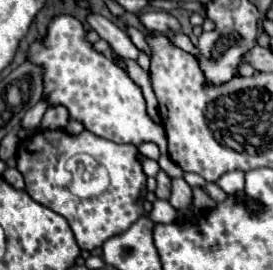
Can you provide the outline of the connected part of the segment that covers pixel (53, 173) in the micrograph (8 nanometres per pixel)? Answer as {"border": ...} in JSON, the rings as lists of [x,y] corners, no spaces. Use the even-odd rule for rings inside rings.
{"border":[[[43,130],[19,142],[17,170],[25,178],[27,194],[39,204],[61,214],[69,222],[81,250],[91,252],[93,248],[99,248],[107,238],[127,230],[127,226],[131,226],[131,222],[135,222],[145,212],[143,192],[145,192],[147,176],[141,168],[139,150],[133,144],[113,144],[111,140],[99,138],[91,134],[89,130],[83,130],[77,136],[71,136],[65,130]],[[81,152],[93,156],[97,162],[101,162],[109,170],[111,184],[103,194],[95,198],[79,198],[71,194],[67,188],[71,174],[65,170],[65,162],[71,156],[81,154]]]}

